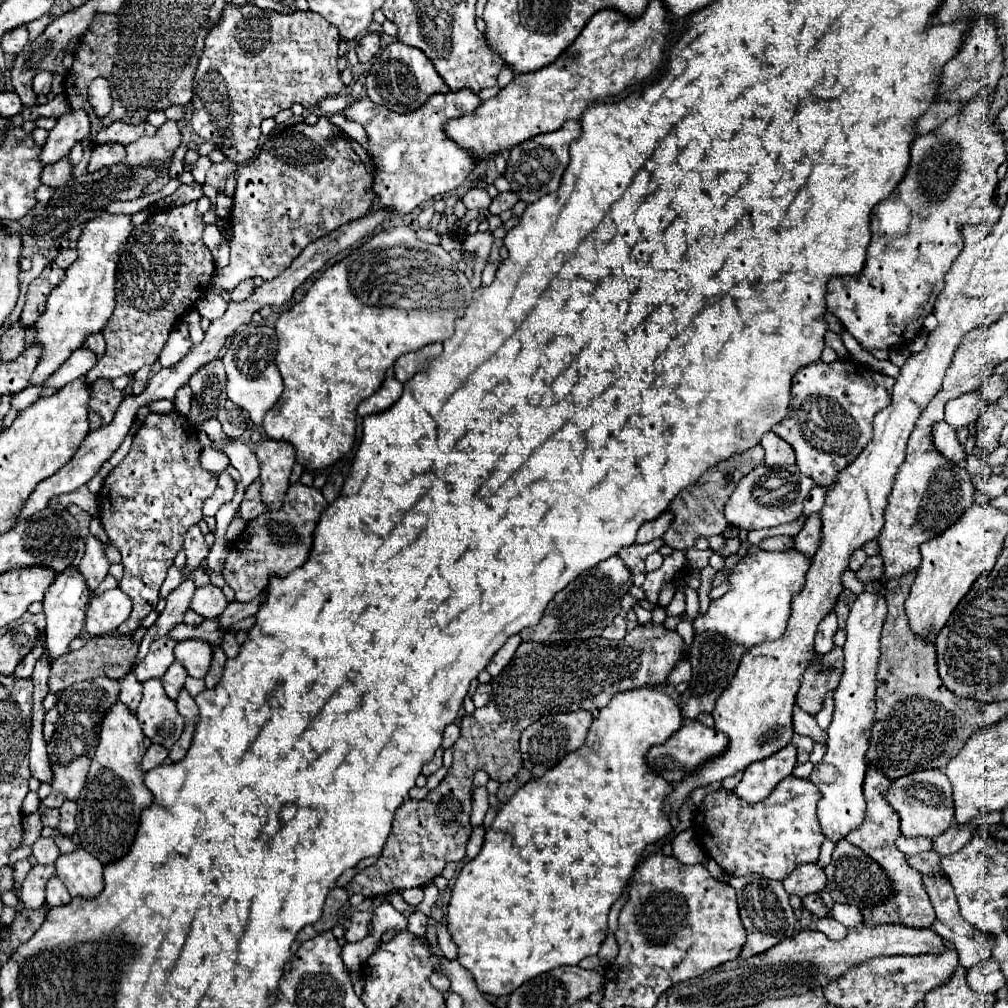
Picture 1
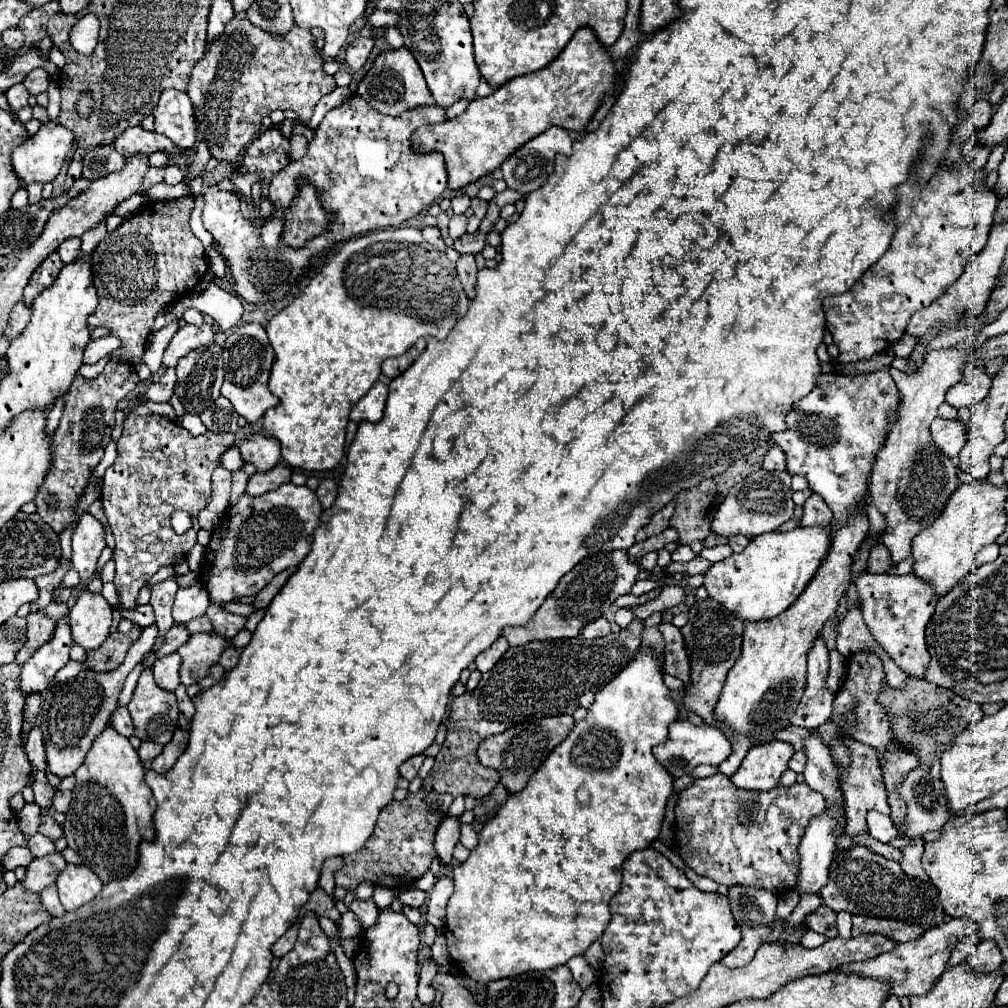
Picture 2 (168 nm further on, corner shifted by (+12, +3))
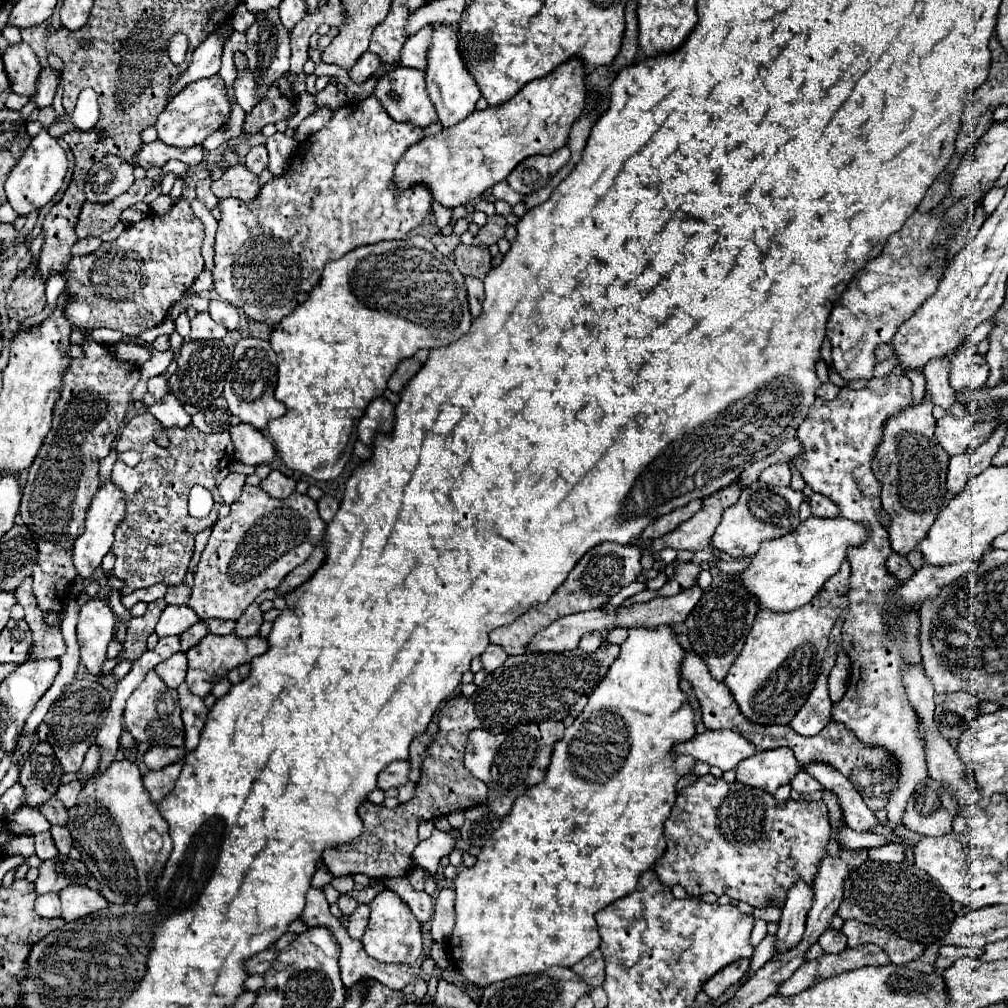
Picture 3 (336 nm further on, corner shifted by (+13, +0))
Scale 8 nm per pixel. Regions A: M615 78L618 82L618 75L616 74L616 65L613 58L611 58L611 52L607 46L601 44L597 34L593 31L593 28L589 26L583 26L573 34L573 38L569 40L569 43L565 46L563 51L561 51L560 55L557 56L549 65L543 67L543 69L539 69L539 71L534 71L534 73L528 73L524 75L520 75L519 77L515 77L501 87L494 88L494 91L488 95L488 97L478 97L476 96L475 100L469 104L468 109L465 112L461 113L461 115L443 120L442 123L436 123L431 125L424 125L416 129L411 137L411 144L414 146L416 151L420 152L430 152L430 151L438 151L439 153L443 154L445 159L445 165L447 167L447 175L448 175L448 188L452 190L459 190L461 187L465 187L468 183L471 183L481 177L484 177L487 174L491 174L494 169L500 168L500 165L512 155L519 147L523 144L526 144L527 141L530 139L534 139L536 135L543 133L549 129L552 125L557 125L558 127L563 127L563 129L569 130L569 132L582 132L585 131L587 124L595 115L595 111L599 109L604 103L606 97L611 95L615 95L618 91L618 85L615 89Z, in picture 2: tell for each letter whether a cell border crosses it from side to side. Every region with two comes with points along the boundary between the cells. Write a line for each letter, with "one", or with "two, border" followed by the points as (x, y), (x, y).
A: one

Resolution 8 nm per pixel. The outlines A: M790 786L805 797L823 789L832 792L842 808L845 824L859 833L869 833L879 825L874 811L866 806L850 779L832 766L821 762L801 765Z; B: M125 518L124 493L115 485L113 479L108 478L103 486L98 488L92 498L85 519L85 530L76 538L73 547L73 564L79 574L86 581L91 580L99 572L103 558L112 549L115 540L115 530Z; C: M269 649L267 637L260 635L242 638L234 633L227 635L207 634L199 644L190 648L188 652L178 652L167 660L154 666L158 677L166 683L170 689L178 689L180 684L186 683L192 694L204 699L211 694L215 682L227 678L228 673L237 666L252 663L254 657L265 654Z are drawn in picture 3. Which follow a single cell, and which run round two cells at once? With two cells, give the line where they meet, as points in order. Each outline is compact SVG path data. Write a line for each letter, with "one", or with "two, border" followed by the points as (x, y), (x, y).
A: two, border (801, 769), (811, 775), (823, 788)
B: one
C: two, border (186, 653), (186, 668), (185, 682)

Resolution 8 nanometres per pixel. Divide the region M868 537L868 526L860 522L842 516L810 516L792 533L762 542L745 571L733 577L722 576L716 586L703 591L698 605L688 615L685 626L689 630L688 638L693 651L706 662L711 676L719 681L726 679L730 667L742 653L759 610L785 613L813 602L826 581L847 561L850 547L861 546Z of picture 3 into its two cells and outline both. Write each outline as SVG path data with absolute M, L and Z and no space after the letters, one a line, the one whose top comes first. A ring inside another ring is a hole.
M810 516L792 533L762 542L749 567L733 577L754 594L761 609L775 613L791 612L813 602L813 598L824 587L826 581L847 561L850 547L861 546L868 537L868 526L860 522L842 516Z
M722 576L722 579L716 582L716 586L703 591L698 605L688 615L685 626L689 630L688 638L693 651L706 662L707 669L716 680L726 679L730 667L742 653L759 610L761 608L754 594L746 590L741 582L732 576Z

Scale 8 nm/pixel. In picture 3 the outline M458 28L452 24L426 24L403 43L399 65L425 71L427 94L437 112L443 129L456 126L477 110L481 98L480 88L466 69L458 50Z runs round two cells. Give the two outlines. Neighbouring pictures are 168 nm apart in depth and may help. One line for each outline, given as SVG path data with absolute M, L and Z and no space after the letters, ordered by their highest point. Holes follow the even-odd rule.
M435 24L431 47L427 51L427 67L425 79L427 94L437 112L438 121L443 129L456 126L477 110L477 102L481 98L480 88L466 69L465 62L458 50L458 28L452 24Z
M426 24L419 32L409 36L403 43L399 65L425 71L427 67L427 51L431 47L431 39L435 25Z

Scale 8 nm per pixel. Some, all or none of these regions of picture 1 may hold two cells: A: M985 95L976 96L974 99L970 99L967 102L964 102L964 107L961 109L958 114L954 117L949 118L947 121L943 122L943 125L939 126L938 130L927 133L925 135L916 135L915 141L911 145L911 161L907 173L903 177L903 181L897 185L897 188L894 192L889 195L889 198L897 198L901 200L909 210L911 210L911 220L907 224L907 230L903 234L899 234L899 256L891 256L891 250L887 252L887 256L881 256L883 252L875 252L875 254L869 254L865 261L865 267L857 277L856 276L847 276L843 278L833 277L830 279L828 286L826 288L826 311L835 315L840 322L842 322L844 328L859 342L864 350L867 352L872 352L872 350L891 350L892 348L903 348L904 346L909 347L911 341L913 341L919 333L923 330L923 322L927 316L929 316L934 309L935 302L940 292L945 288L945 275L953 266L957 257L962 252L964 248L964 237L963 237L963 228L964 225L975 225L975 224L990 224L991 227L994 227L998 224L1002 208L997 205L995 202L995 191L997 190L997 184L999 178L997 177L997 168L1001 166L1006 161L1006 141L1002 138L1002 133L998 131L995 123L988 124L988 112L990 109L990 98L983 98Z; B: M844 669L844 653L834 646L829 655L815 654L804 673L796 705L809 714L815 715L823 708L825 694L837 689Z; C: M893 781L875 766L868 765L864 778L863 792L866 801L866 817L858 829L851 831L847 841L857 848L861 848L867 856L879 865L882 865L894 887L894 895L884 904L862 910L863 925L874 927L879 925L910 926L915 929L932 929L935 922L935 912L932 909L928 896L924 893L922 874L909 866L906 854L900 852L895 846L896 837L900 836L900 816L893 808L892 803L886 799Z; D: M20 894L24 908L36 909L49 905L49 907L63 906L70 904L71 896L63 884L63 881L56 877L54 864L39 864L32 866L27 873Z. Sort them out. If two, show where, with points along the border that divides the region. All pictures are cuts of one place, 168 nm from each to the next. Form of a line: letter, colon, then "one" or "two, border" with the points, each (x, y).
A: one
B: one
C: one
D: two, border (55, 877), (53, 876), (46, 883), (46, 904)

